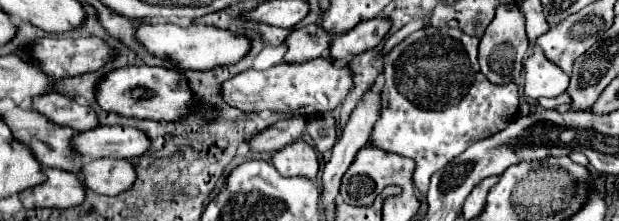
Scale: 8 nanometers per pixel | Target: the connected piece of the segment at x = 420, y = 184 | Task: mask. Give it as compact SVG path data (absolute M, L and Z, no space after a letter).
M423 27L409 37L405 37L397 47L391 49L391 53L385 57L383 63L383 89L381 89L381 119L377 121L377 127L373 129L371 141L375 147L381 147L383 151L405 155L415 161L415 173L413 183L415 189L419 189L423 195L427 195L429 179L435 171L445 167L451 159L461 155L471 143L485 139L489 135L495 135L501 131L501 127L507 127L513 119L517 119L519 111L519 93L517 85L493 85L485 75L479 71L477 63L477 45L479 39L465 35L457 29L435 29L435 27Z

